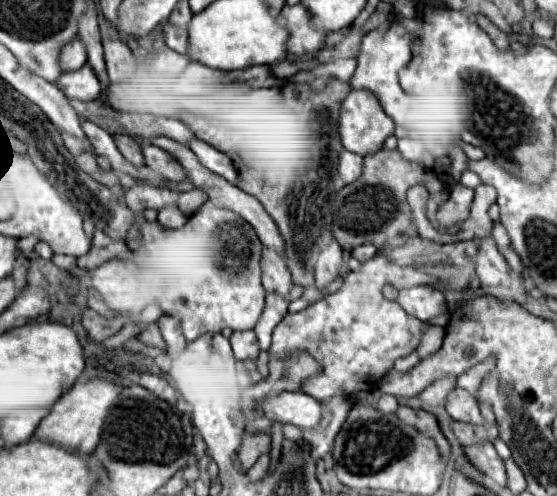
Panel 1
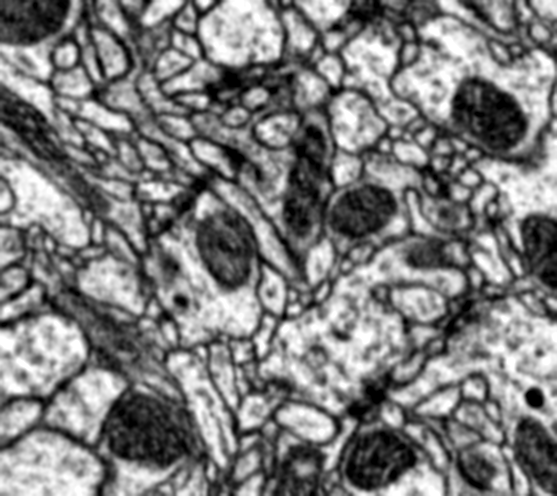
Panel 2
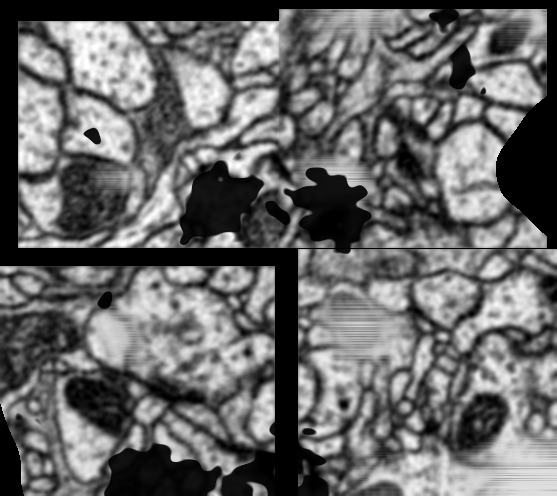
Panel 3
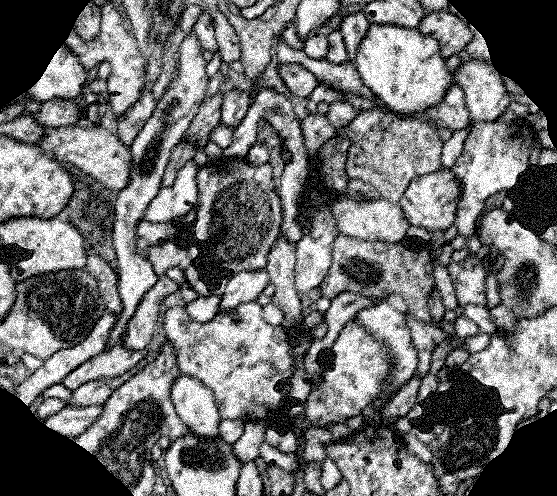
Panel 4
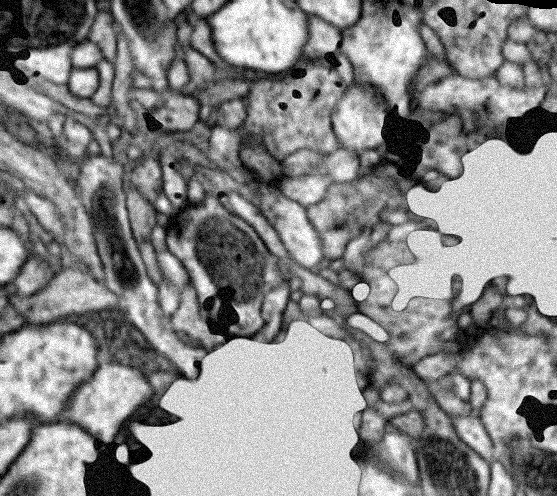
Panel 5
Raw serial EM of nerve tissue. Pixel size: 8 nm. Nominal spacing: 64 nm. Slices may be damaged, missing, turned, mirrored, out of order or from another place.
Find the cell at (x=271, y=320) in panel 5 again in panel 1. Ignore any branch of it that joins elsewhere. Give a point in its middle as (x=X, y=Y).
(x=276, y=277)

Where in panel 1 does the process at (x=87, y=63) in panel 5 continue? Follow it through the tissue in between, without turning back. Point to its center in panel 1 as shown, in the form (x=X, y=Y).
(x=72, y=57)

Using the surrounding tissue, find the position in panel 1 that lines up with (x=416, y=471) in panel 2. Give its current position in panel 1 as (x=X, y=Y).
(x=407, y=463)

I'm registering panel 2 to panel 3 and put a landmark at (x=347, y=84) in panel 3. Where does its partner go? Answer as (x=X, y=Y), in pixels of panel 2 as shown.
(x=126, y=130)

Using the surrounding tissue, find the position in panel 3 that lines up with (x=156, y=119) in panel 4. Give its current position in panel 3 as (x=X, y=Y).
(x=267, y=88)

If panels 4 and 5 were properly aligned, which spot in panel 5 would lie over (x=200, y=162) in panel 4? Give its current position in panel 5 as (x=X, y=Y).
(x=162, y=236)

